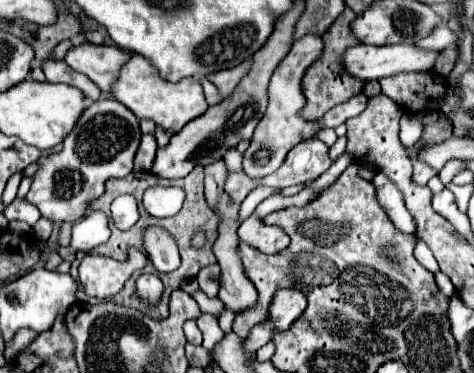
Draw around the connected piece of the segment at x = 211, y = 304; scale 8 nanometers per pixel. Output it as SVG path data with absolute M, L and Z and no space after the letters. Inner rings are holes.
M198 289L197 292L191 294L199 305L201 312L209 313L217 318L224 308L224 304L219 298L209 298L202 290Z

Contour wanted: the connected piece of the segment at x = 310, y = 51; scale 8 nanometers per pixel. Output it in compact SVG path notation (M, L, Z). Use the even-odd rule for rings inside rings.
M313 34L303 36L301 40L293 42L289 54L275 68L275 72L271 76L271 82L269 82L267 112L255 128L249 150L243 154L243 170L249 178L263 178L267 174L273 174L285 162L285 156L293 146L297 146L303 140L309 140L319 128L337 128L339 124L347 122L353 116L359 116L365 110L367 96L361 92L361 94L353 96L349 102L343 102L343 104L331 108L329 112L325 112L321 116L321 120L301 118L301 110L305 106L305 96L303 96L303 90L301 90L301 78L303 78L305 70L321 56L321 52L323 52L321 36L313 36Z

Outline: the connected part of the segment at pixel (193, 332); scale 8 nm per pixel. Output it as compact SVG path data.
M189 320L189 322L185 324L185 336L187 336L187 342L189 342L189 344L195 344L195 346L201 344L201 332L199 332L195 320Z

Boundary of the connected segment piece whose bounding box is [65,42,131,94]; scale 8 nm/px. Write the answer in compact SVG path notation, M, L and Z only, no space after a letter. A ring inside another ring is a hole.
M79 42L67 52L65 62L73 70L89 76L103 94L111 94L111 88L119 78L119 68L129 58L131 54L119 46L95 46L89 42Z

